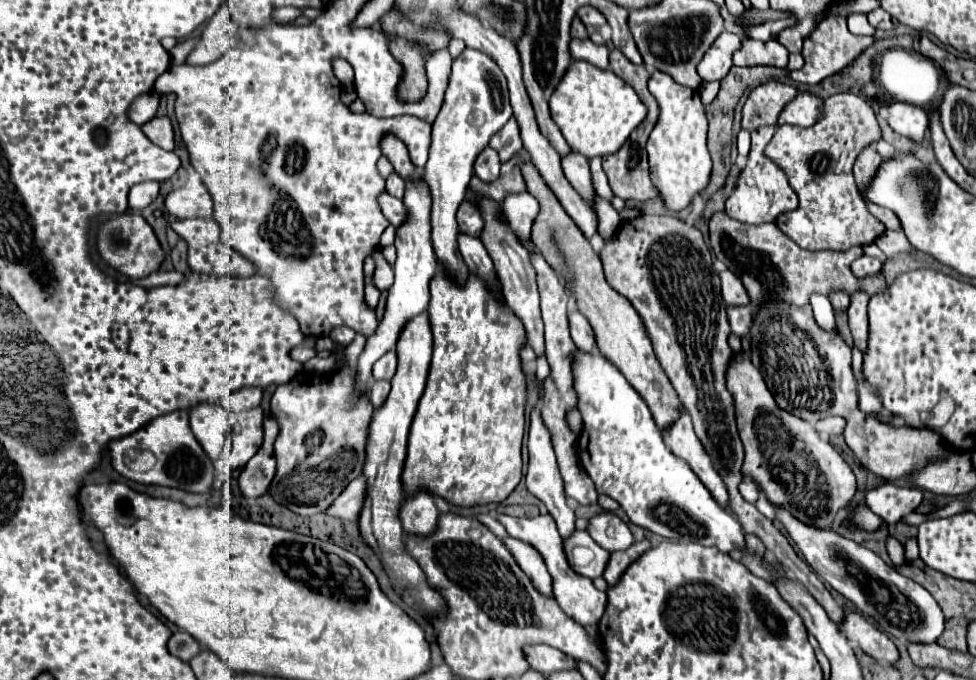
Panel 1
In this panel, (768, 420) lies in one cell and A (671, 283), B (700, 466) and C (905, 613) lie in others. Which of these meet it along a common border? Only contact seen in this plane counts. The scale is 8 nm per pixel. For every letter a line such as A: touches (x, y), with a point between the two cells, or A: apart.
A: touches (735, 416)
B: apart
C: touches (800, 519)

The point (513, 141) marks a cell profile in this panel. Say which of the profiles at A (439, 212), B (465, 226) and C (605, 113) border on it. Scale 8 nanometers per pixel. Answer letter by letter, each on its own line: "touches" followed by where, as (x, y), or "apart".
A: touches (498, 131)
B: apart
C: apart

